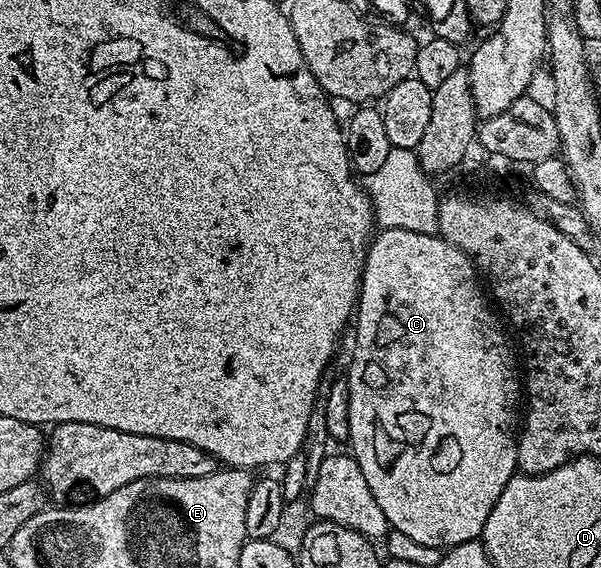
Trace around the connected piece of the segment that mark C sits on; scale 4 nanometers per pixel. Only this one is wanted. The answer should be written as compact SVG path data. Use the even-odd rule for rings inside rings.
M408 229L379 230L366 248L366 264L362 270L362 287L358 290L356 322L353 324L355 351L350 359L350 375L345 376L350 422L348 446L351 447L349 450L354 460L360 465L360 473L364 473L364 481L368 481L368 489L372 489L372 497L376 497L380 510L393 530L404 533L404 537L412 537L412 541L420 545L439 549L475 542L481 536L484 525L488 521L488 513L492 513L492 505L500 501L500 493L504 493L504 485L508 485L508 481L518 471L516 424L519 422L520 415L514 410L517 407L519 410L520 392L523 390L524 383L520 378L520 367L518 371L518 363L510 352L510 343L502 332L503 324L487 292L483 288L483 292L478 288L478 279L480 283L480 275L474 262L463 251L456 249L456 245L452 245L439 234L408 233Z

